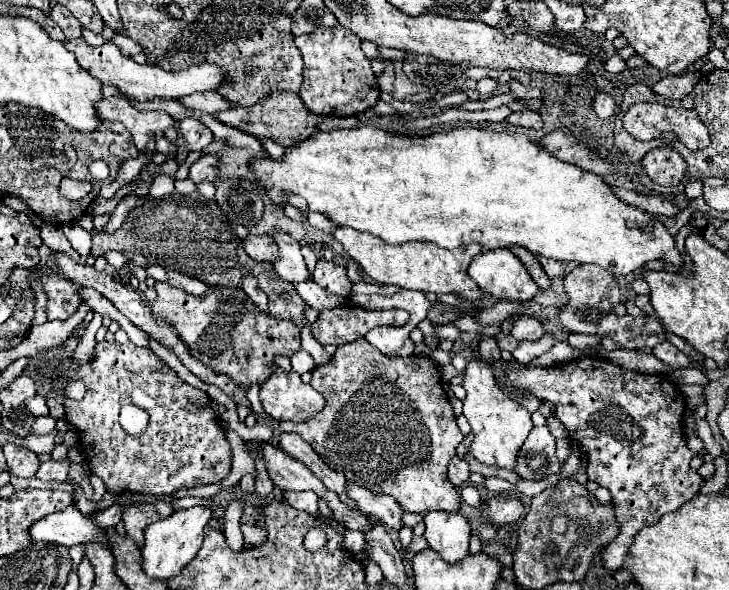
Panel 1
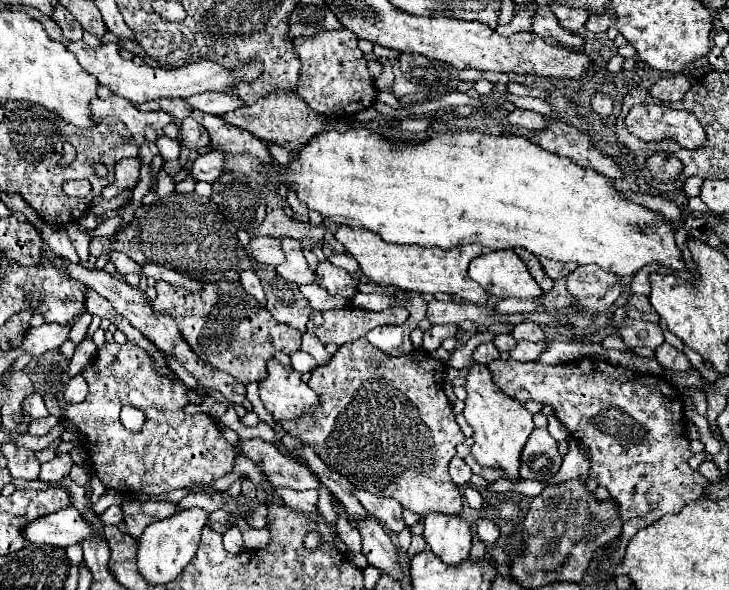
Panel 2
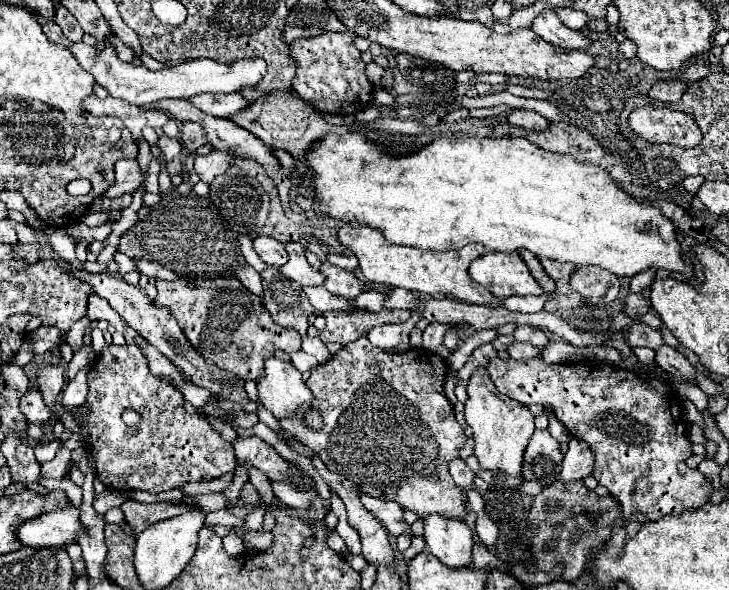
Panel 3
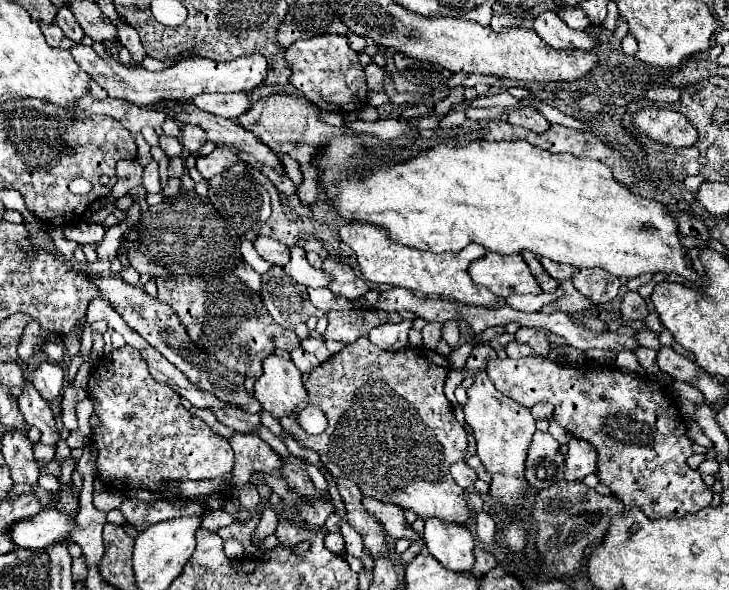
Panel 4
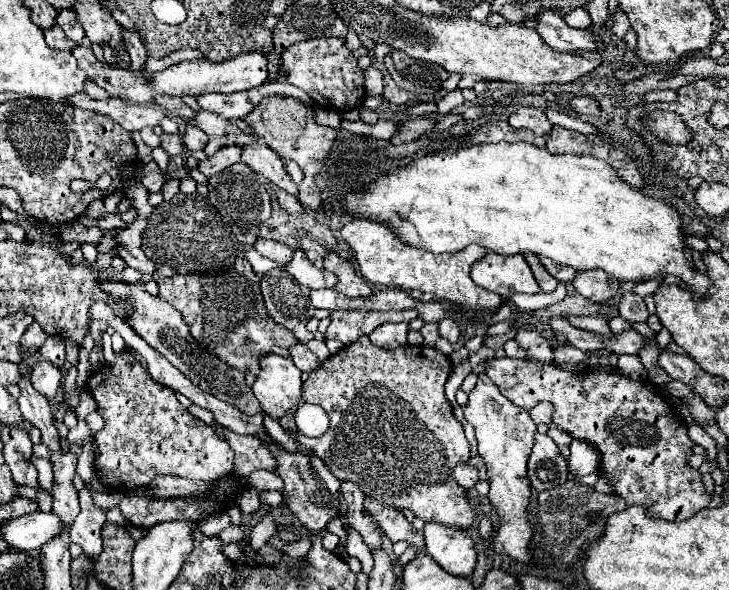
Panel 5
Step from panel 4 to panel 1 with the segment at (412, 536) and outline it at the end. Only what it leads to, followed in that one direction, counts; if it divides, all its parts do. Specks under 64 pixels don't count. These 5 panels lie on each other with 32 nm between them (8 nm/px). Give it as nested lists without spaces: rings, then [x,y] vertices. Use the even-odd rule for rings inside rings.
[[[352,482],[346,484],[346,494],[350,500],[356,502],[358,510],[366,516],[374,516],[386,528],[400,530],[402,528],[402,510],[396,500],[388,494],[372,494],[370,490],[356,486]]]

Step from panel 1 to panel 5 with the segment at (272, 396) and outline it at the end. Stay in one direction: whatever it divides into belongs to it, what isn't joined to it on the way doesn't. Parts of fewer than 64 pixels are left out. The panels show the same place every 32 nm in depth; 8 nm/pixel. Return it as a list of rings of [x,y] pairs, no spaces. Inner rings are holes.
[[[276,354],[260,360],[260,374],[252,386],[262,412],[272,418],[282,418],[302,402],[302,378],[292,358]]]

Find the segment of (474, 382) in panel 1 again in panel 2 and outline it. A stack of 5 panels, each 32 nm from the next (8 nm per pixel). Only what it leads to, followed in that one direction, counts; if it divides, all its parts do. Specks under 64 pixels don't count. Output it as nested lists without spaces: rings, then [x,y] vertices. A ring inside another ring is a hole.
[[[470,364],[466,384],[464,384],[468,398],[464,406],[464,418],[474,430],[474,444],[472,444],[472,456],[482,466],[502,468],[510,476],[518,478],[518,466],[520,466],[520,450],[524,448],[530,432],[534,430],[532,414],[514,398],[506,396],[496,388],[492,374],[486,364]]]

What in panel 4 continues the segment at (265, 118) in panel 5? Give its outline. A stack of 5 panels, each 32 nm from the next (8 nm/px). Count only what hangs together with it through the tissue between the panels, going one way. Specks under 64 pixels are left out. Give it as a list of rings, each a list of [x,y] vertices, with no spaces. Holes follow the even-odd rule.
[[[276,92],[276,94],[270,94],[270,96],[264,96],[260,98],[248,112],[244,112],[244,116],[238,116],[236,122],[250,130],[256,138],[260,138],[268,148],[272,148],[274,152],[280,152],[280,154],[288,154],[292,156],[300,166],[302,166],[302,174],[304,174],[304,182],[298,186],[298,196],[300,200],[308,202],[308,204],[314,204],[316,198],[318,198],[318,192],[316,192],[316,176],[318,176],[318,170],[310,164],[312,162],[312,152],[324,142],[328,142],[332,136],[340,136],[346,132],[344,126],[336,128],[336,126],[330,126],[326,124],[322,118],[320,118],[320,112],[316,112],[318,108],[306,100],[306,98],[300,98],[300,96],[292,96],[292,94],[286,94],[286,92]]]

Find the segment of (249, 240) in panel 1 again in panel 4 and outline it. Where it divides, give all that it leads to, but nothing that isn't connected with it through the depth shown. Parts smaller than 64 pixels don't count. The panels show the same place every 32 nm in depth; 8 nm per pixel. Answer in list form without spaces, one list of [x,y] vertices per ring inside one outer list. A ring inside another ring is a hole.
[[[258,236],[254,240],[254,248],[256,252],[270,264],[276,264],[276,266],[284,266],[288,260],[290,260],[290,252],[288,252],[288,246],[280,244],[278,240],[274,238],[266,238],[266,236]]]

